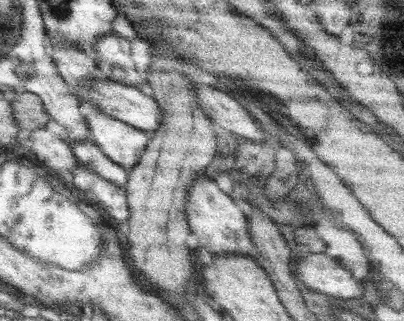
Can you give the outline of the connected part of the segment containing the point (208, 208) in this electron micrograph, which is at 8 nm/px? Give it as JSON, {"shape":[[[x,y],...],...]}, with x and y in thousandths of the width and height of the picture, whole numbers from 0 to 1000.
{"shape":[[[502,542],[480,558],[460,617],[460,692],[470,723],[490,738],[490,757],[525,794],[609,791],[631,801],[631,773],[611,710],[614,676],[579,636],[577,620],[547,595],[537,570]]]}

